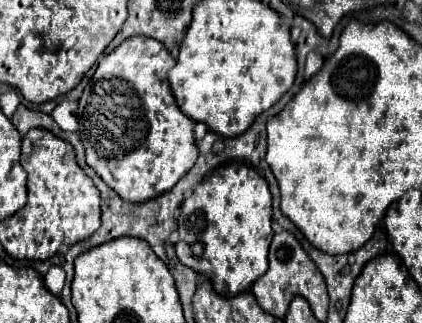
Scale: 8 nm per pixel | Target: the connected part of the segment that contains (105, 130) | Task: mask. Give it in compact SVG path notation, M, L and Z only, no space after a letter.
M147 36L127 38L99 62L93 78L79 98L79 136L85 146L87 164L123 200L139 202L169 192L197 160L197 146L193 138L195 122L179 110L167 80L167 70L173 64L175 58L163 42Z

